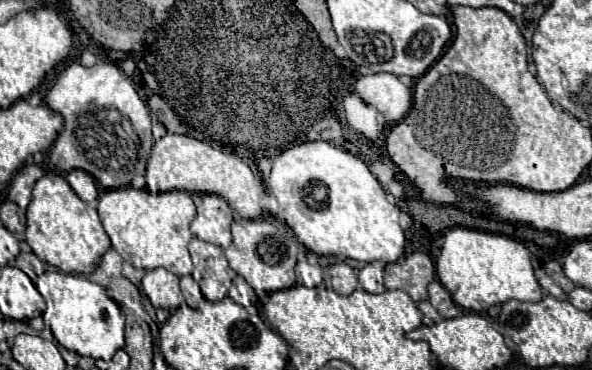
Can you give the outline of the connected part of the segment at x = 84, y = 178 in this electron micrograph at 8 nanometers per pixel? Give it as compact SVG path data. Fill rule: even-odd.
M69 171L65 175L65 179L69 181L69 185L77 193L77 197L83 199L85 203L91 203L91 201L97 199L97 185L95 185L95 179L89 173L85 173L85 171Z

